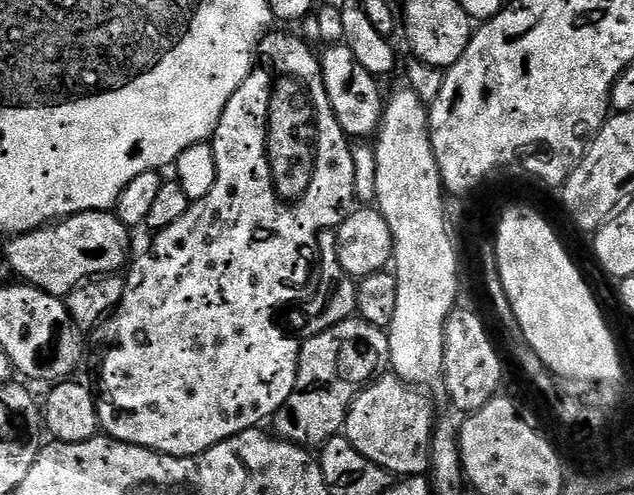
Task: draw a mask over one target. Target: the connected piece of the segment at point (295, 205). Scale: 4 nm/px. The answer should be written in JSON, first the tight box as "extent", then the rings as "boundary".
{"extent":[96,33,356,458],"boundary":[[[267,33],[262,39],[260,57],[254,71],[246,77],[244,84],[240,84],[240,88],[236,88],[213,132],[212,145],[218,179],[212,190],[206,198],[195,201],[189,212],[176,220],[176,224],[157,231],[147,254],[139,258],[137,255],[133,259],[129,267],[130,274],[125,275],[124,296],[105,319],[104,327],[110,333],[110,347],[102,358],[102,391],[99,389],[96,394],[98,421],[101,429],[118,442],[143,446],[177,458],[191,458],[224,440],[235,438],[240,432],[261,427],[265,418],[266,421],[273,419],[294,391],[300,342],[299,339],[285,338],[281,328],[274,326],[274,317],[281,306],[290,306],[293,302],[302,304],[313,297],[320,270],[318,235],[323,230],[337,231],[341,223],[355,211],[356,169],[352,164],[351,139],[347,138],[332,112],[316,50],[314,54],[313,48],[294,34],[274,33]]]}

